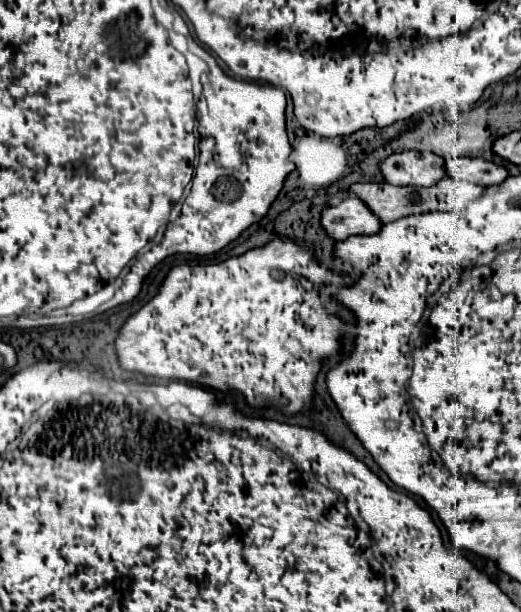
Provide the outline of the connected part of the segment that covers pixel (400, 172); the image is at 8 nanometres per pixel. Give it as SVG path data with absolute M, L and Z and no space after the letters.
M402 151L394 153L382 161L380 169L388 183L392 185L414 185L414 187L432 187L436 181L446 177L444 157L434 153L420 151Z

